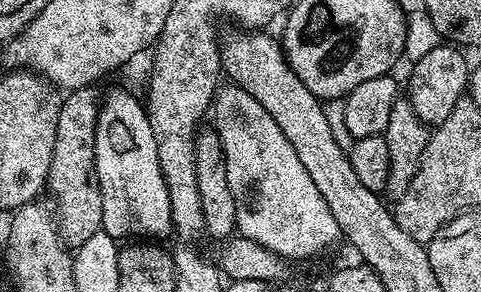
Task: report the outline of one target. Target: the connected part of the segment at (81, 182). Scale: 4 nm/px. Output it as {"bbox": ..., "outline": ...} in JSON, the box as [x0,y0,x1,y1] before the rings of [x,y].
{"bbox":[47,88,103,250],"outline":[[[96,88],[74,89],[64,94],[59,123],[55,127],[55,151],[51,155],[51,167],[47,182],[47,193],[57,200],[55,220],[61,240],[70,250],[76,249],[91,235],[102,232],[103,195],[95,175],[95,123],[101,110]]]}

